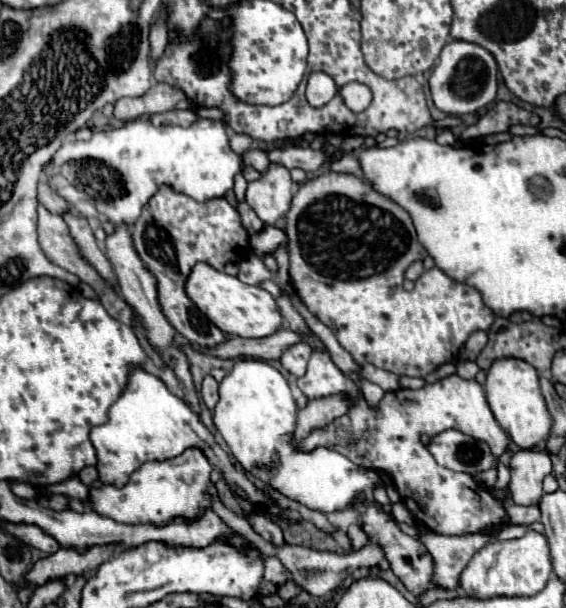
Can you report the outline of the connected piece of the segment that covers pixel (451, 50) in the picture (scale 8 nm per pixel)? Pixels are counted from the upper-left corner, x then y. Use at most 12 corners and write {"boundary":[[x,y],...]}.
{"boundary":[[449,41],[429,77],[447,115],[473,113],[497,95],[495,57]]}

